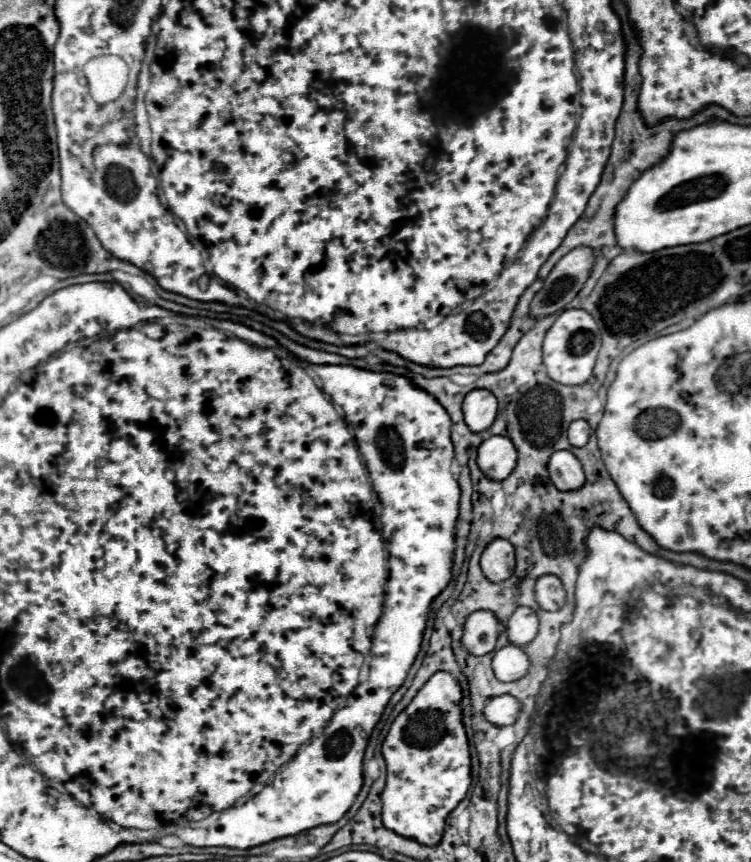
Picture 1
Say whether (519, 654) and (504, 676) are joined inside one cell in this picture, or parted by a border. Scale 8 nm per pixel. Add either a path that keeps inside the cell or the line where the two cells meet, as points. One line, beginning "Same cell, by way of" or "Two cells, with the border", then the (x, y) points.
Same cell, by way of (507, 663)

